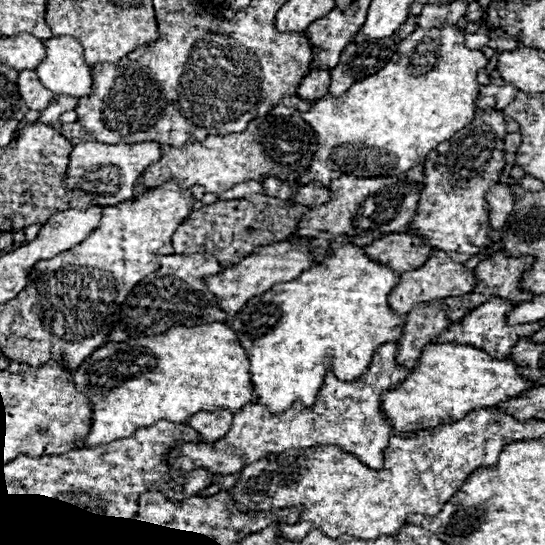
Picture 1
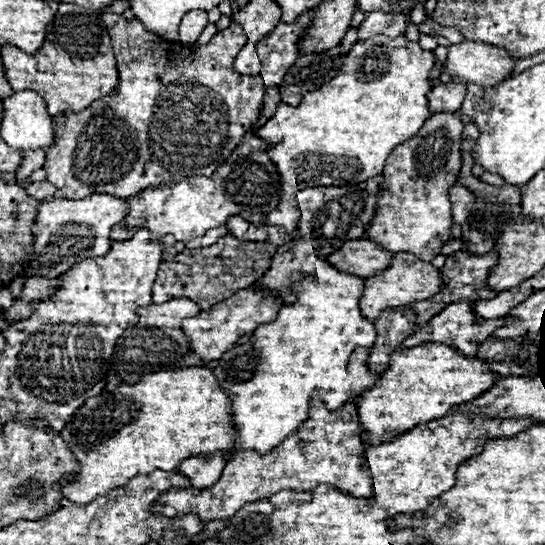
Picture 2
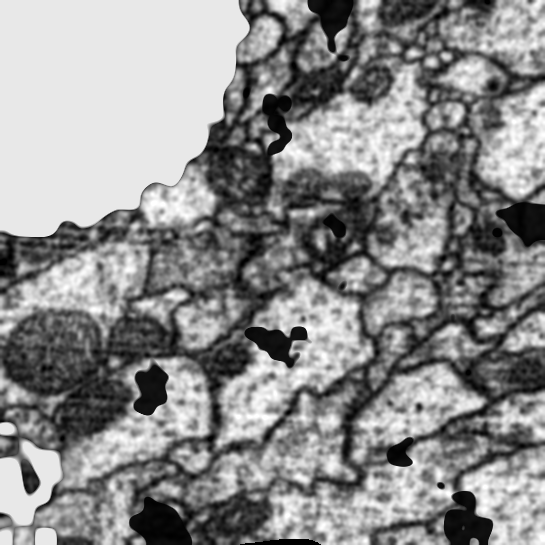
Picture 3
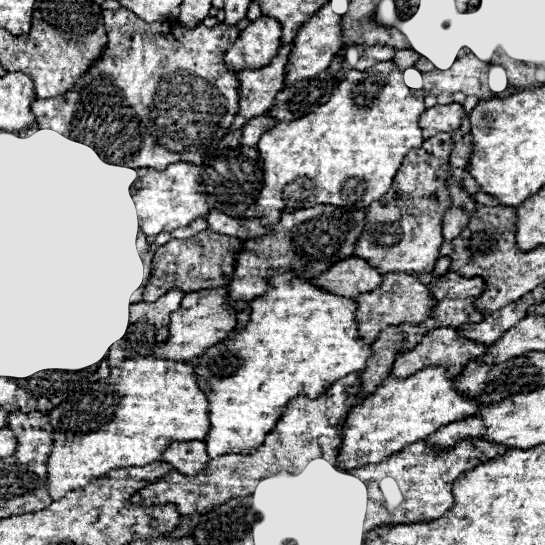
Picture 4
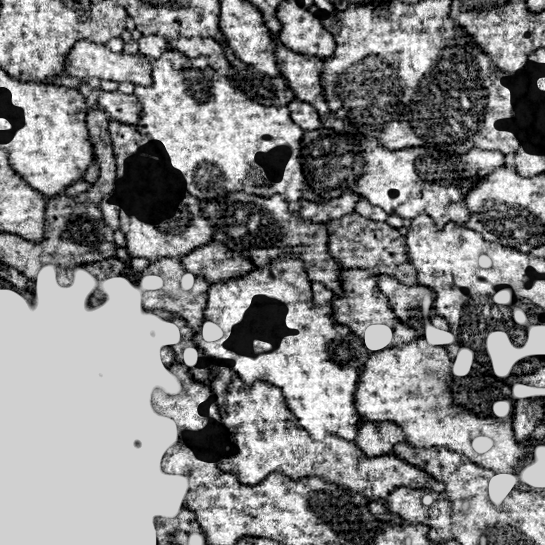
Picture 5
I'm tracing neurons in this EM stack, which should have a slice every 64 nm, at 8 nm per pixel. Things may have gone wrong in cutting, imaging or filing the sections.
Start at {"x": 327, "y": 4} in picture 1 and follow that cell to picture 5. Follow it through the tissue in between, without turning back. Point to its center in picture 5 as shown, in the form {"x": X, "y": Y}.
{"x": 300, "y": 33}

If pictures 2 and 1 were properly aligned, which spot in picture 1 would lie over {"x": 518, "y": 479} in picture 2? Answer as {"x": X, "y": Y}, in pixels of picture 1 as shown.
{"x": 529, "y": 487}

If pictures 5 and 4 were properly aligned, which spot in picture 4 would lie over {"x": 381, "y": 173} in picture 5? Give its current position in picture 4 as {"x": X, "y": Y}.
{"x": 175, "y": 192}

